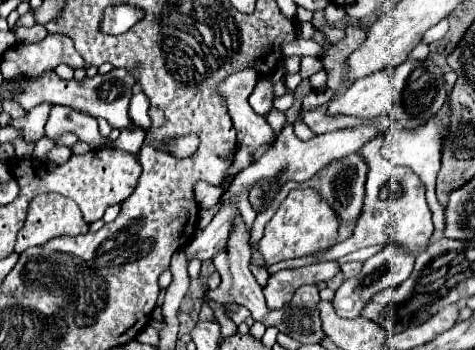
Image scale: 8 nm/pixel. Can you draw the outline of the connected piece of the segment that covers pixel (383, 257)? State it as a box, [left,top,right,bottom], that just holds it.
[333,245,415,319]

